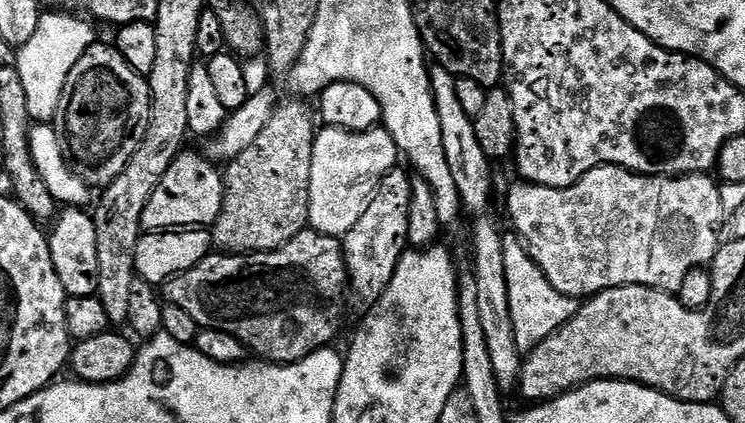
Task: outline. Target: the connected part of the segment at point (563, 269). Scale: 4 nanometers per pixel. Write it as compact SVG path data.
M604 164L600 168L590 170L577 184L569 188L547 188L527 182L516 182L508 192L508 216L512 219L515 235L518 237L528 256L546 274L550 286L562 294L573 298L587 298L598 292L605 292L608 288L618 286L650 286L663 292L676 294L682 286L686 274L695 268L711 265L712 259L722 247L722 217L725 215L724 202L720 199L720 184L711 175L697 174L695 176L642 176L638 172L631 172L613 164Z

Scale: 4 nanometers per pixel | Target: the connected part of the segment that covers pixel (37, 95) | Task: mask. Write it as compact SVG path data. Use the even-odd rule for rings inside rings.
M48 10L41 15L34 38L19 48L18 74L22 74L22 86L26 86L29 99L28 110L35 123L49 123L55 119L70 70L74 70L78 58L82 58L82 54L86 54L86 50L97 43L98 36L91 26L87 19L79 15L63 10Z

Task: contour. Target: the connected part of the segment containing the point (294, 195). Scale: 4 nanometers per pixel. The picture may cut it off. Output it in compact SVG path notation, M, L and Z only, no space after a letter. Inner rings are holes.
M300 98L281 99L276 105L273 117L246 150L234 157L227 165L224 177L224 201L216 223L211 225L212 243L221 253L243 254L246 252L273 252L290 238L308 228L308 207L310 206L310 166L312 147L316 141L317 129L312 128L314 112L307 108Z

